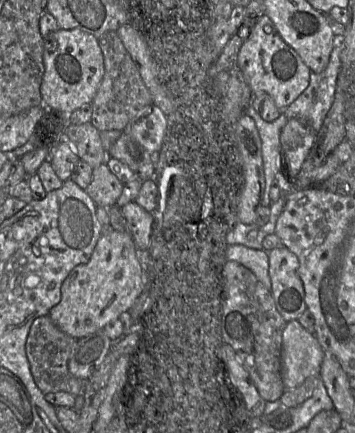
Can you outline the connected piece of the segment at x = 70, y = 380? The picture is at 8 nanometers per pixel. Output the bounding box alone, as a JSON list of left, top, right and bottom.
[26,316,83,396]

